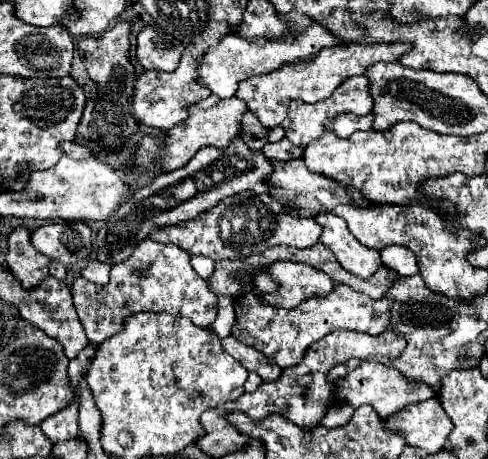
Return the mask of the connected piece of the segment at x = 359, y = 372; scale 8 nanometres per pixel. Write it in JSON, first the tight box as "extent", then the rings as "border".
{"extent":[338,361,436,417],"border":[[[364,361],[358,369],[350,371],[344,381],[338,381],[338,403],[348,403],[354,409],[358,409],[360,405],[372,405],[380,417],[390,417],[394,413],[398,413],[400,409],[404,409],[410,403],[420,403],[426,401],[430,397],[434,397],[436,391],[432,391],[432,387],[426,387],[426,383],[416,383],[408,377],[404,377],[400,371],[396,371],[390,365],[382,365],[376,361]]]}

